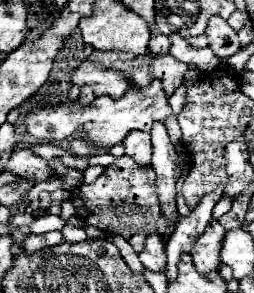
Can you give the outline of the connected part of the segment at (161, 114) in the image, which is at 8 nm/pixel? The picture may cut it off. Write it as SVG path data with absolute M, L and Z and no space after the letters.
M152 78L150 86L146 86L146 88L128 88L122 98L108 98L108 96L96 98L92 102L92 106L88 106L88 108L84 108L78 101L74 101L32 110L26 114L26 130L30 134L34 134L38 142L68 140L74 136L74 132L80 130L98 148L110 148L114 144L120 144L122 138L128 134L128 130L134 128L134 130L150 132L154 122L164 122L170 114L172 114L172 108L168 104L160 78Z

